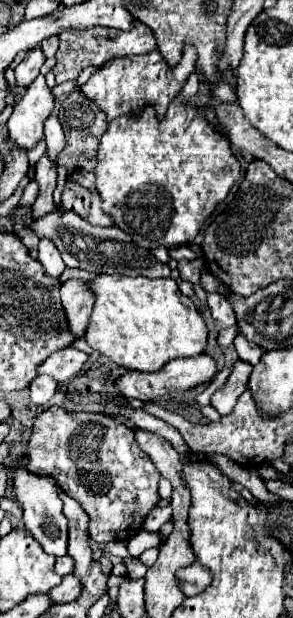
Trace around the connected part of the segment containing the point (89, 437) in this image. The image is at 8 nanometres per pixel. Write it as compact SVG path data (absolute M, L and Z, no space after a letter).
M52 406L40 412L34 420L34 432L28 442L28 470L36 474L52 474L58 478L60 488L80 502L90 516L90 538L96 544L110 540L128 540L142 530L144 518L160 500L158 482L160 472L152 460L140 450L132 430L114 416L92 414L92 412L66 412L60 406Z

